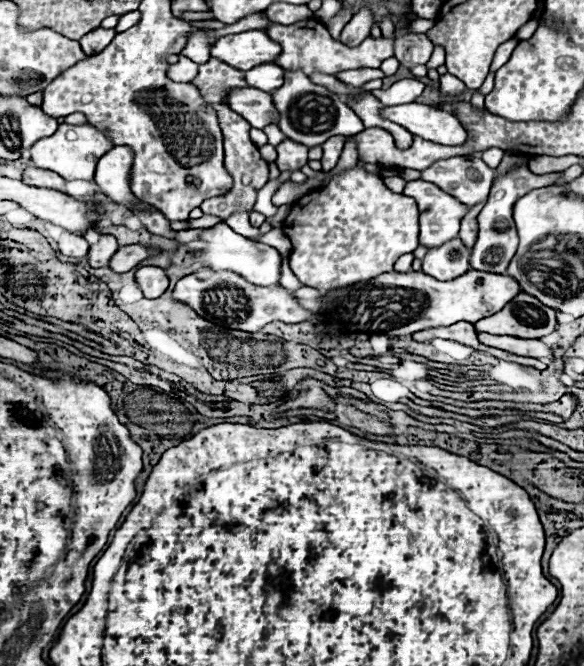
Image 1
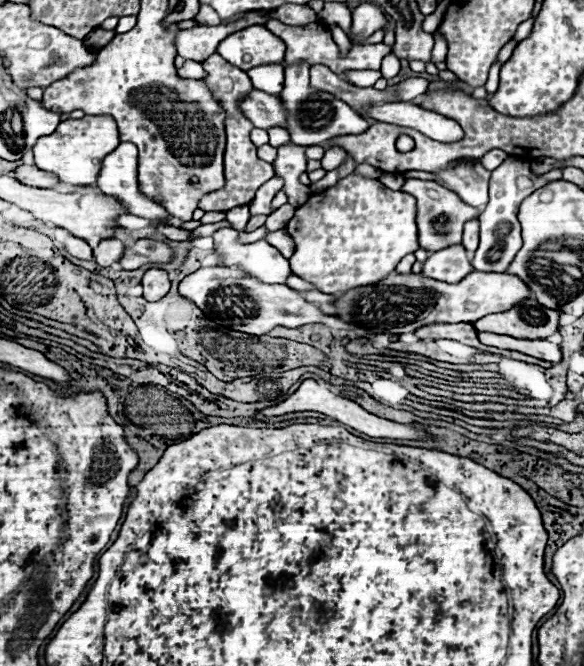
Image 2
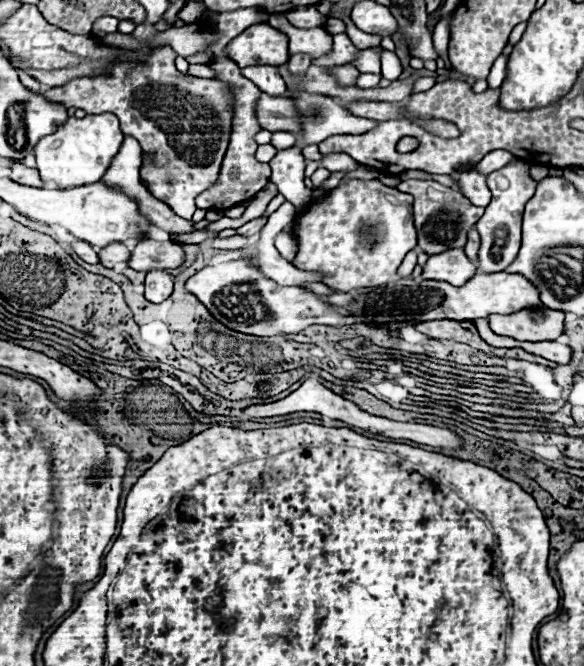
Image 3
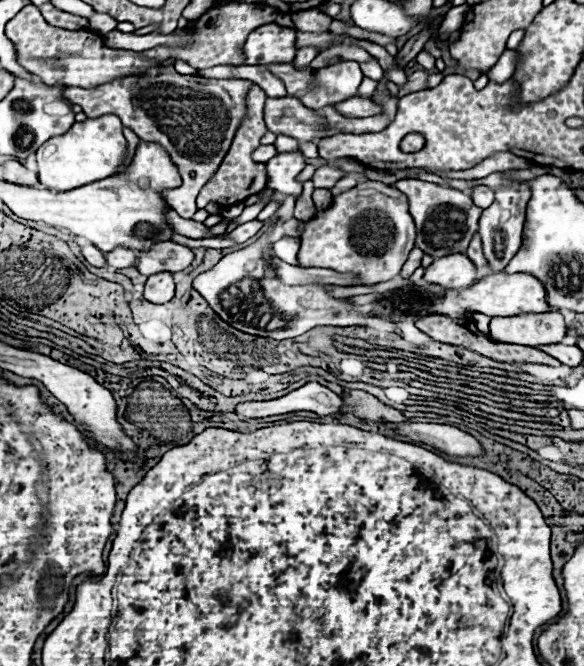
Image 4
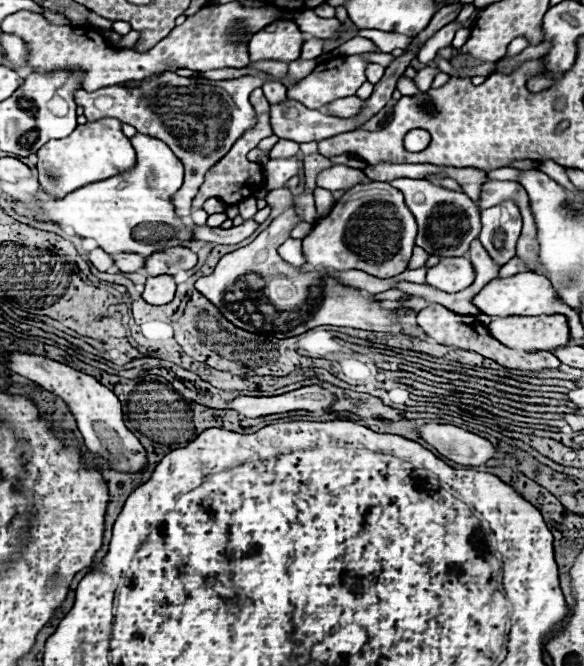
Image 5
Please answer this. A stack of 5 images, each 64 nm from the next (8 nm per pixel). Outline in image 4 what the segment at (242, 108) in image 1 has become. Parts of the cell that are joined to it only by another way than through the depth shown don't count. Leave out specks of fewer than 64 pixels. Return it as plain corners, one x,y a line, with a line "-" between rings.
284,96
282,100
266,100
264,120
268,132
286,134
296,138
298,142
314,142
320,140
326,130
326,120
316,114
316,110
306,108
294,96

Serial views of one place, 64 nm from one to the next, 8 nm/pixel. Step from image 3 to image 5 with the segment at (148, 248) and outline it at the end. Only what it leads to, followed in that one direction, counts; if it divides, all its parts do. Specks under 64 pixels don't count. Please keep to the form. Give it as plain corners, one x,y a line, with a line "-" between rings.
170,248
164,252
154,252
154,256
146,258
146,272
150,276
160,276
160,274
170,274
174,276
180,270
190,270
198,262
196,254
188,248

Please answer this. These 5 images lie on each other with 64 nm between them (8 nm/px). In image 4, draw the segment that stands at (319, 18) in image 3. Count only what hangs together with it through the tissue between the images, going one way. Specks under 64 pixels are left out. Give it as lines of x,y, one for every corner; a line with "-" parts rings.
310,8
310,10
292,14
292,22
294,22
296,30
300,30
300,32
330,32
332,18
318,12
316,8

